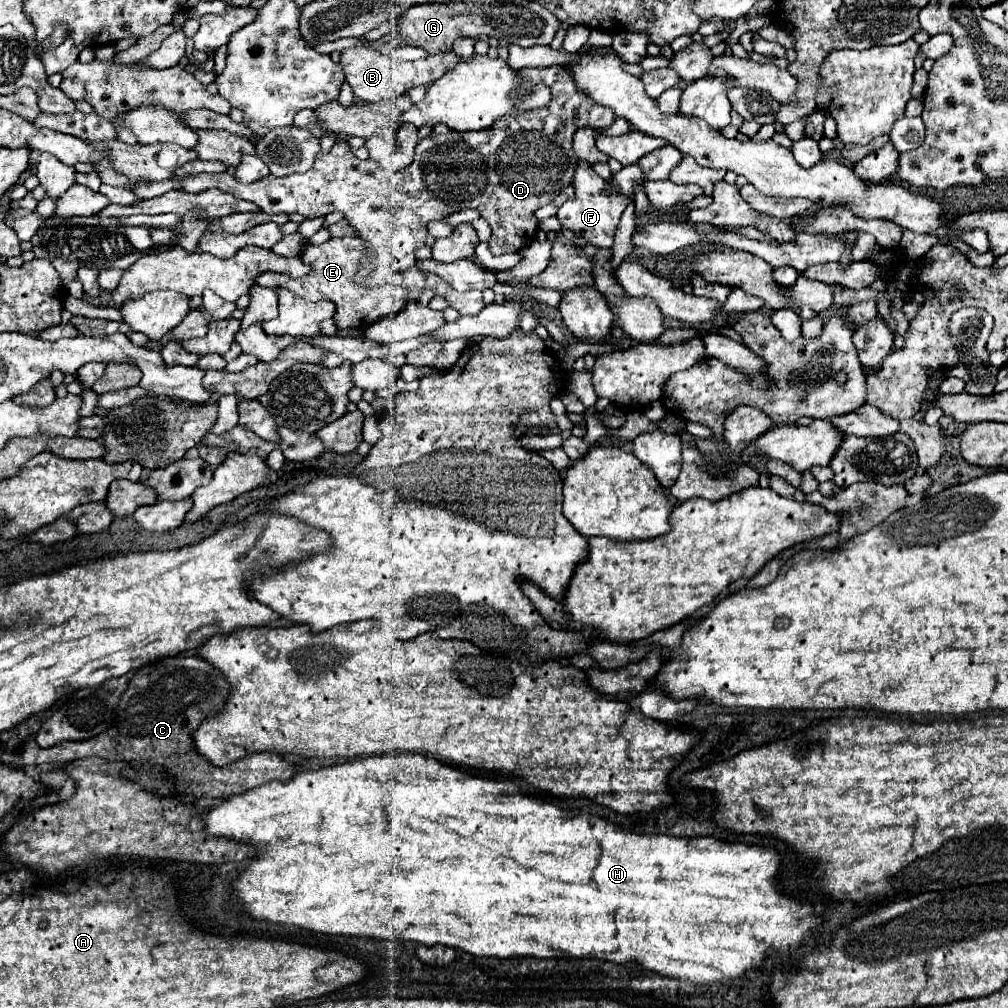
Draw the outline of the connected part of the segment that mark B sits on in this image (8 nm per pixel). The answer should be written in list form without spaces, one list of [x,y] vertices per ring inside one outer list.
[[[347,48],[341,52],[341,68],[345,72],[345,78],[349,86],[353,88],[353,94],[357,100],[363,102],[377,102],[385,98],[397,98],[405,94],[407,90],[421,86],[425,82],[437,80],[445,74],[443,64],[411,64],[411,62],[391,62],[389,56],[385,56],[379,50],[371,48]]]

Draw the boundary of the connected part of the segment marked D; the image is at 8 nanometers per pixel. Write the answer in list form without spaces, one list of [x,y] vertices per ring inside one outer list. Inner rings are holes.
[[[565,66],[523,68],[521,74],[529,82],[545,82],[553,94],[551,104],[529,114],[501,118],[493,130],[469,134],[431,134],[415,146],[415,160],[393,176],[381,172],[373,160],[359,160],[353,156],[349,144],[341,140],[329,154],[319,154],[311,170],[305,174],[291,174],[277,178],[269,174],[251,184],[241,184],[233,174],[197,174],[181,180],[183,192],[201,192],[205,188],[219,188],[237,198],[255,202],[263,212],[299,212],[305,218],[319,218],[331,212],[341,212],[363,238],[363,254],[357,262],[355,282],[365,288],[383,284],[409,286],[411,298],[421,288],[437,290],[439,276],[419,270],[415,250],[425,244],[427,222],[451,216],[463,208],[475,208],[491,226],[493,234],[489,250],[493,256],[519,252],[535,240],[537,220],[535,210],[549,204],[561,190],[565,190],[575,176],[579,158],[573,150],[573,134],[581,126],[607,130],[615,122],[609,108],[597,106],[585,98],[573,84]]]

